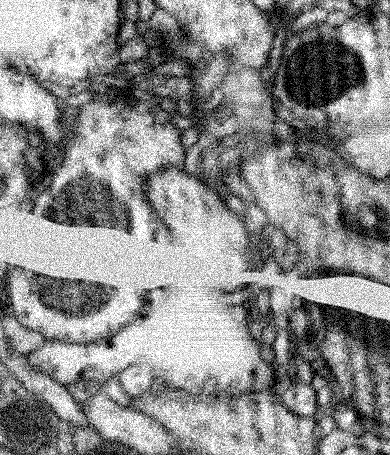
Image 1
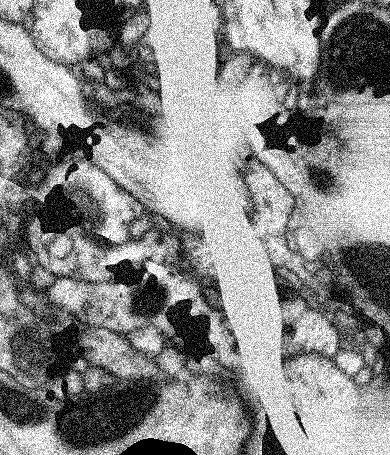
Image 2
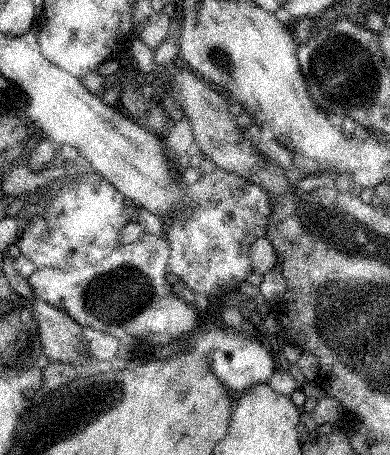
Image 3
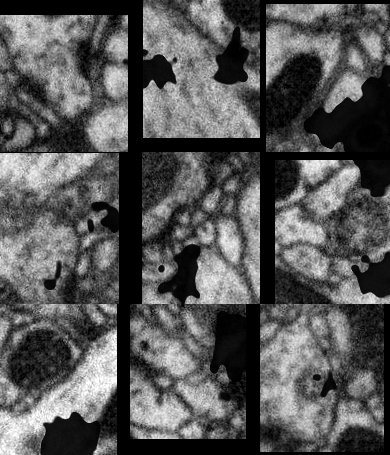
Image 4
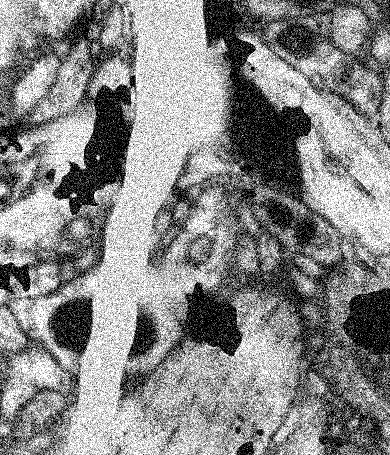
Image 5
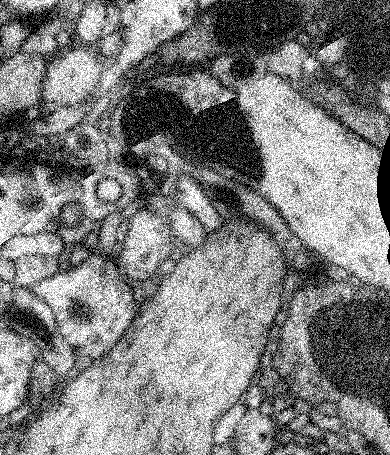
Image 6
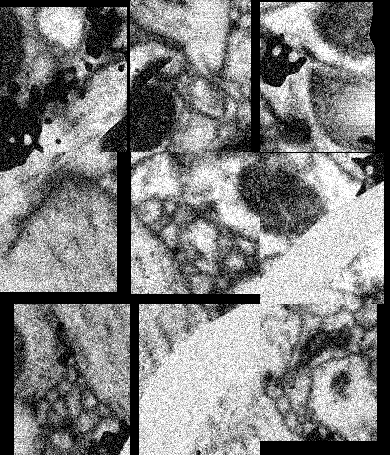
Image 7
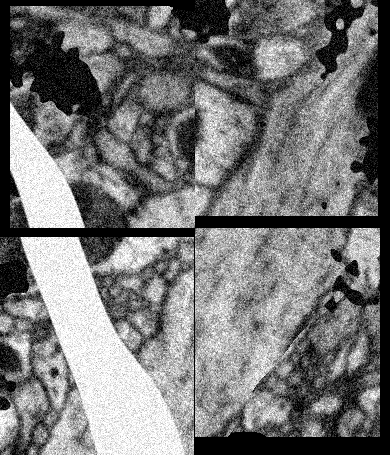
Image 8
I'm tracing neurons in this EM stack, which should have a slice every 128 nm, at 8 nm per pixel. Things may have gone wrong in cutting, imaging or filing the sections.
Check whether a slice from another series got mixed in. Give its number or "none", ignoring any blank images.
none

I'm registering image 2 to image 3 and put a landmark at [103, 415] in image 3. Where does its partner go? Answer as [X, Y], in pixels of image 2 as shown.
[143, 414]

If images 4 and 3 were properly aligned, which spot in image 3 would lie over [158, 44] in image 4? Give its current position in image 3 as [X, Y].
[203, 354]

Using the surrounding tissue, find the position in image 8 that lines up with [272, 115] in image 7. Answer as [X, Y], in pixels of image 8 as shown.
[75, 137]

